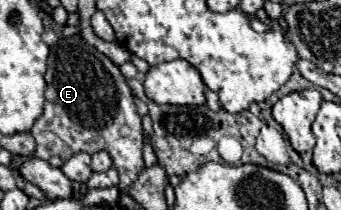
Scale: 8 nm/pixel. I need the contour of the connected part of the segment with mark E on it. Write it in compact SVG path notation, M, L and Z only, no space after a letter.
M76 36L58 38L58 42L50 46L46 84L48 84L48 90L46 90L44 114L30 130L36 140L34 156L42 160L48 160L50 156L60 156L68 160L76 152L94 154L94 152L106 150L114 160L114 168L120 172L120 188L128 188L144 168L144 160L142 160L144 130L142 130L142 118L136 112L134 96L120 68L108 56L98 52L94 46L86 44L82 38L76 38Z

